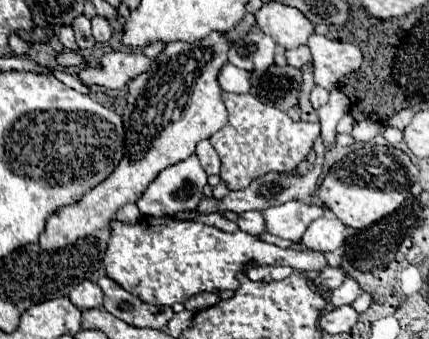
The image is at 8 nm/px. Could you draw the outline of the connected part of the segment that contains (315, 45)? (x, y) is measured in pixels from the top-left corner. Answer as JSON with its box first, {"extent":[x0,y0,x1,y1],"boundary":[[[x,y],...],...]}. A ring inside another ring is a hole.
{"extent":[307,33,361,91],"boundary":[[[316,33],[312,35],[307,46],[314,55],[314,69],[319,76],[315,76],[315,83],[331,91],[338,87],[343,76],[361,68],[361,50],[349,42],[336,42]]]}

